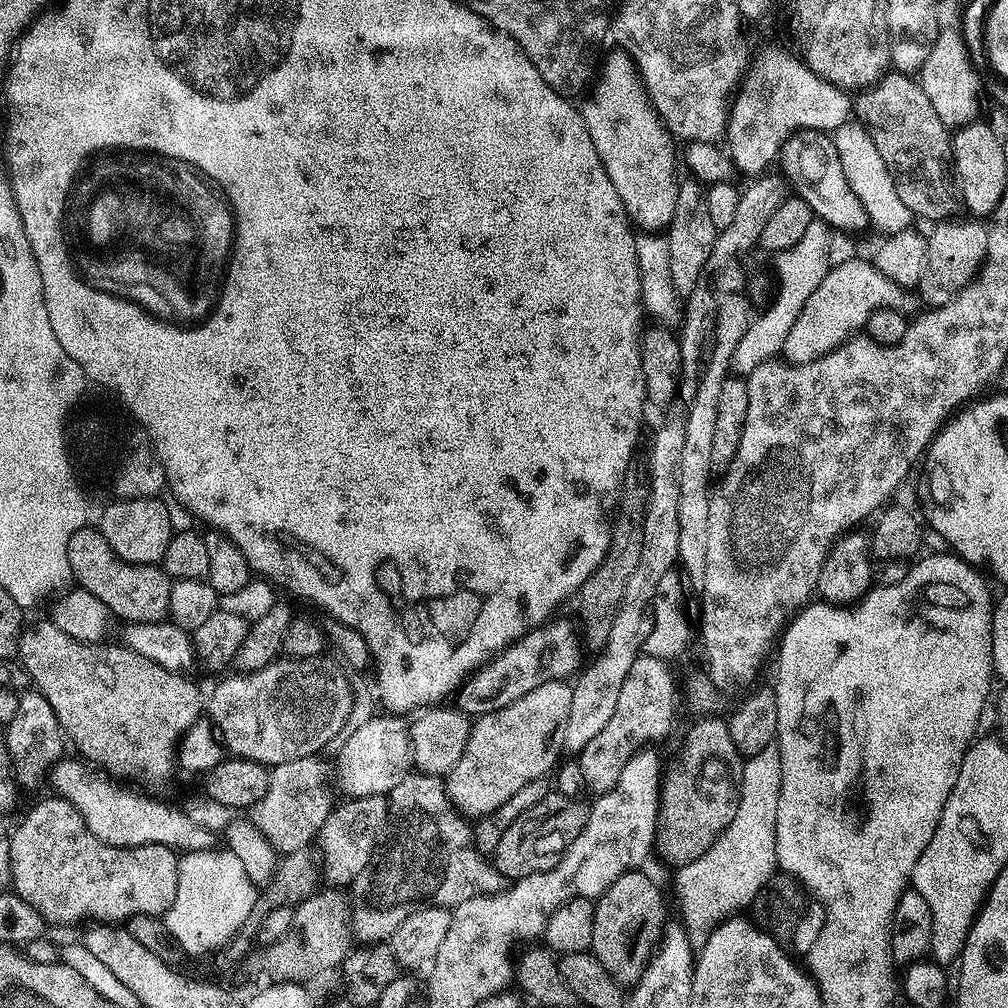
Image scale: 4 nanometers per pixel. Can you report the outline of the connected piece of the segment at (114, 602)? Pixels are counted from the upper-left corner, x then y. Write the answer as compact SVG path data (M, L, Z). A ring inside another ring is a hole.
M85 526L68 539L68 567L71 575L76 576L75 583L84 588L98 602L102 602L108 608L113 617L121 616L124 620L134 622L133 625L159 624L169 615L168 603L170 602L170 590L173 581L160 564L131 564L123 560L114 552L110 542L100 533L99 527Z

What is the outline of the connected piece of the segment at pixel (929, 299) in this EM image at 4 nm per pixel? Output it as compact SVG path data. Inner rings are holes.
M940 222L928 236L928 245L922 248L926 264L922 269L922 278L918 295L925 300L925 305L941 308L950 302L961 290L976 279L985 256L988 255L988 228L983 223L956 224Z

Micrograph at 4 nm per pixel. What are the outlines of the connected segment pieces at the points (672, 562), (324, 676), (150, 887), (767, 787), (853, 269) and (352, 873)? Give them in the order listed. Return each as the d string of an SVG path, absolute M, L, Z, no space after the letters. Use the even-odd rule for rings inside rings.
M683 423L664 424L652 436L652 449L646 452L648 473L650 474L650 498L646 506L644 519L644 537L642 538L642 558L638 558L638 566L634 574L630 574L630 582L626 582L626 590L622 590L622 602L614 614L614 626L610 626L610 636L606 638L604 647L595 653L596 661L585 667L575 677L570 698L570 718L566 718L566 734L564 735L564 752L578 754L591 742L610 722L614 714L614 705L618 703L618 693L622 690L622 682L626 674L630 674L630 666L634 666L637 656L641 655L646 638L652 629L652 600L658 590L658 582L662 582L662 574L673 571L677 567L678 554L678 465L682 459Z
M326 656L310 659L277 658L262 670L232 676L213 690L209 700L207 697L206 712L218 729L223 743L231 751L236 751L233 753L241 759L257 761L273 768L282 762L317 755L337 735L337 738L341 735L340 730L353 713L353 692L347 673L344 670L342 672Z
M52 794L49 800L40 800L28 813L24 816L24 821L15 829L11 829L8 838L8 875L10 877L10 888L13 893L20 896L26 903L42 916L50 925L52 924L80 924L83 920L92 920L97 925L115 924L127 921L130 916L137 916L145 912L151 916L160 918L168 913L170 906L174 902L174 894L178 894L178 866L180 865L177 853L173 849L168 848L165 844L143 844L142 846L134 846L133 848L119 848L118 846L110 846L106 842L102 842L98 838L94 838L94 834L90 834L90 830L86 830L86 822L82 822L82 814L78 814L78 810L74 810L74 806L69 800L63 800L62 797Z
M775 743L766 746L766 750L758 750L758 754L744 760L742 782L740 783L740 797L738 811L734 818L730 818L730 826L722 830L722 834L702 854L702 858L694 858L694 862L681 864L676 872L676 900L680 903L679 923L684 925L686 938L694 950L706 946L706 938L722 921L735 917L744 907L755 901L758 890L762 890L764 883L775 876L778 871L776 862L776 823L778 822L778 794L782 790L782 762L780 749Z
M871 259L833 263L818 288L806 299L806 304L786 335L782 349L783 357L790 362L803 362L824 356L844 343L849 336L863 329L867 325L868 315L874 309L903 309L904 296L905 289L883 276Z
M384 796L351 797L343 802L328 813L314 841L320 852L320 876L327 887L344 888L363 875L375 853L378 834L387 821L387 799Z

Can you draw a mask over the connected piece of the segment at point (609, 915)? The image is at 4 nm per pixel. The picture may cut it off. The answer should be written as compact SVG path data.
M644 870L623 872L595 901L591 953L621 986L635 985L663 934L664 896Z

